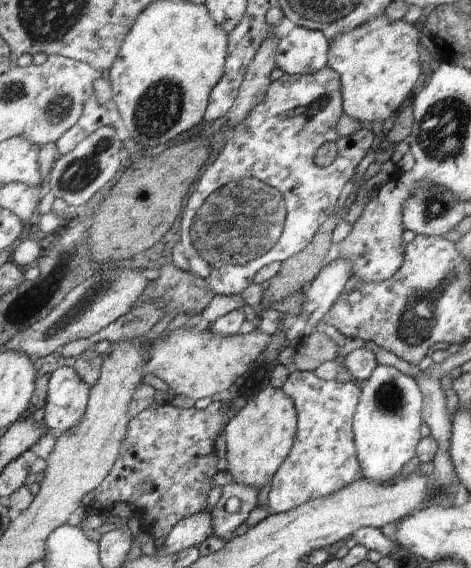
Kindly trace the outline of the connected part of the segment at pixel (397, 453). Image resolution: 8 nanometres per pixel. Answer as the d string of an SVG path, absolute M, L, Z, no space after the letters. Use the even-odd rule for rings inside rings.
M379 365L361 387L363 395L354 418L359 463L365 472L365 479L387 483L401 475L403 467L418 455L417 447L426 431L424 396L415 377L387 365Z

